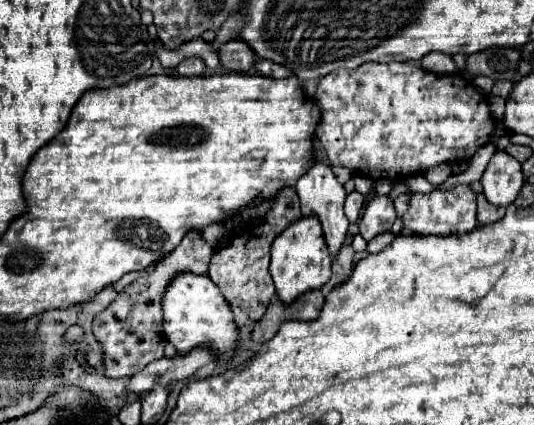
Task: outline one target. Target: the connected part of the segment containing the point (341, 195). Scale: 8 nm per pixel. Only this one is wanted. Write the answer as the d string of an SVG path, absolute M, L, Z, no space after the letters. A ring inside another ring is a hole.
M313 161L313 165L309 165L309 169L305 171L305 175L295 183L295 191L299 195L299 201L301 201L301 209L303 209L303 215L317 215L321 225L323 225L323 233L325 233L325 241L329 245L329 251L331 251L331 257L337 255L345 235L347 235L347 227L349 227L349 221L343 213L343 201L345 201L345 189L343 185L337 183L337 179L333 177L331 169L325 165L325 163L319 163L319 161Z

